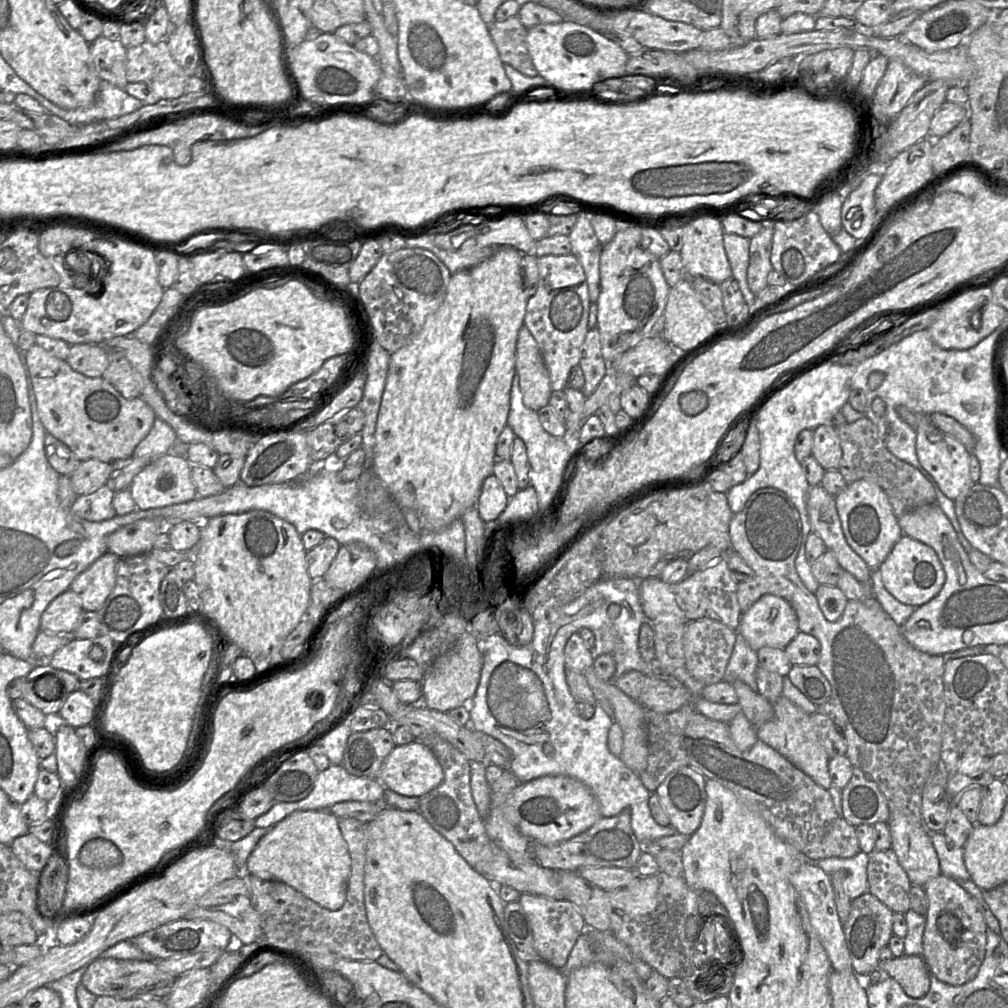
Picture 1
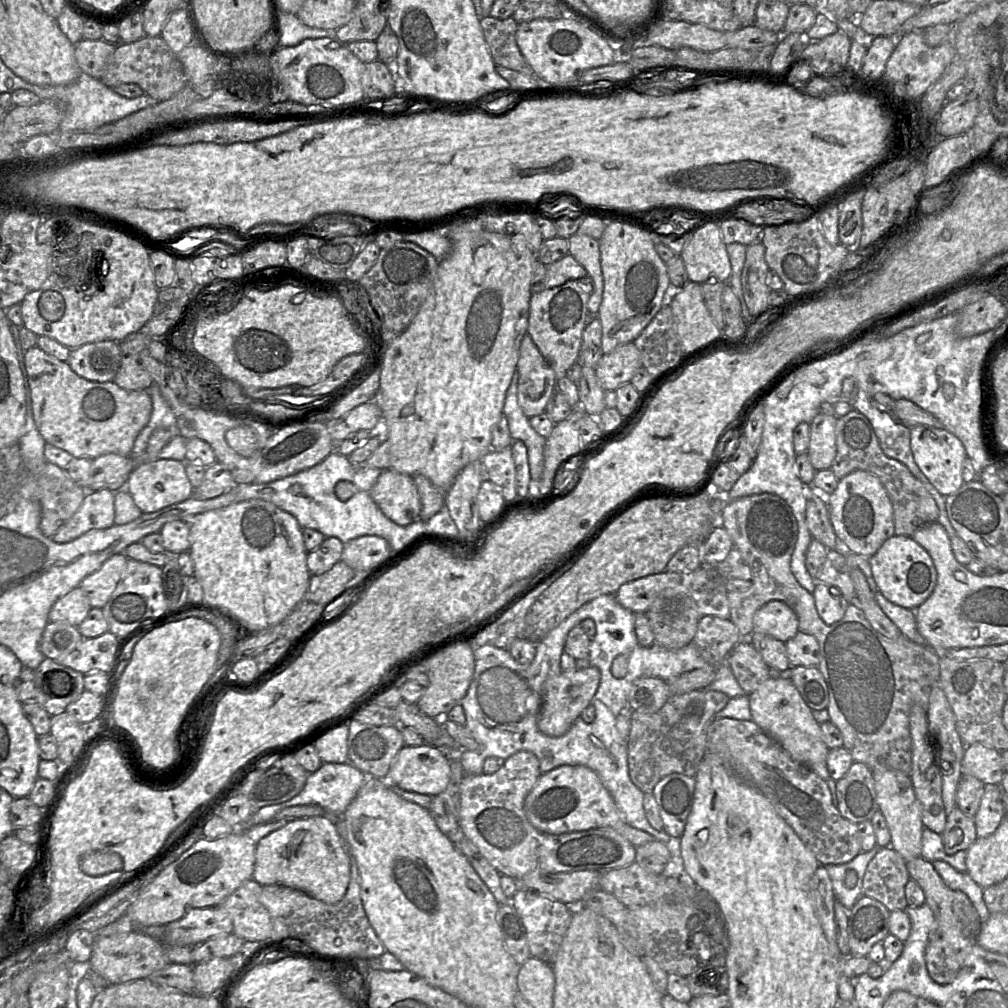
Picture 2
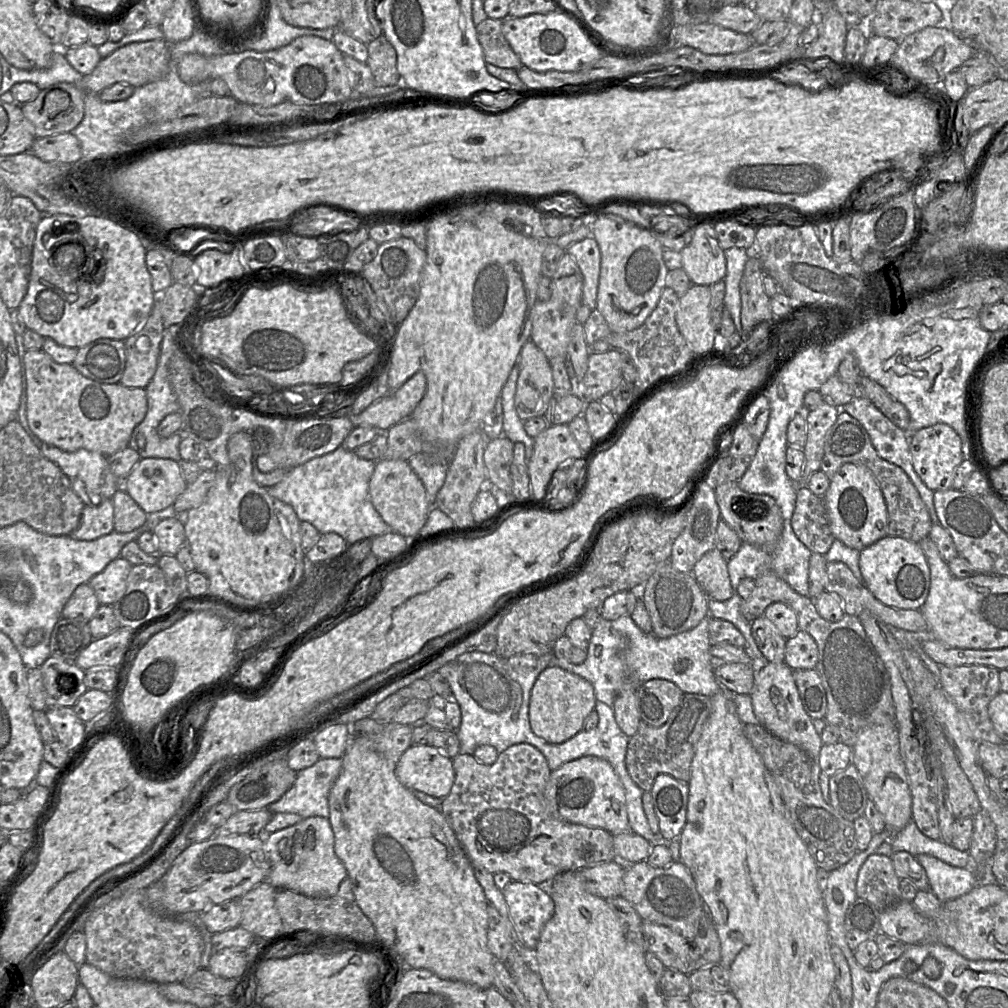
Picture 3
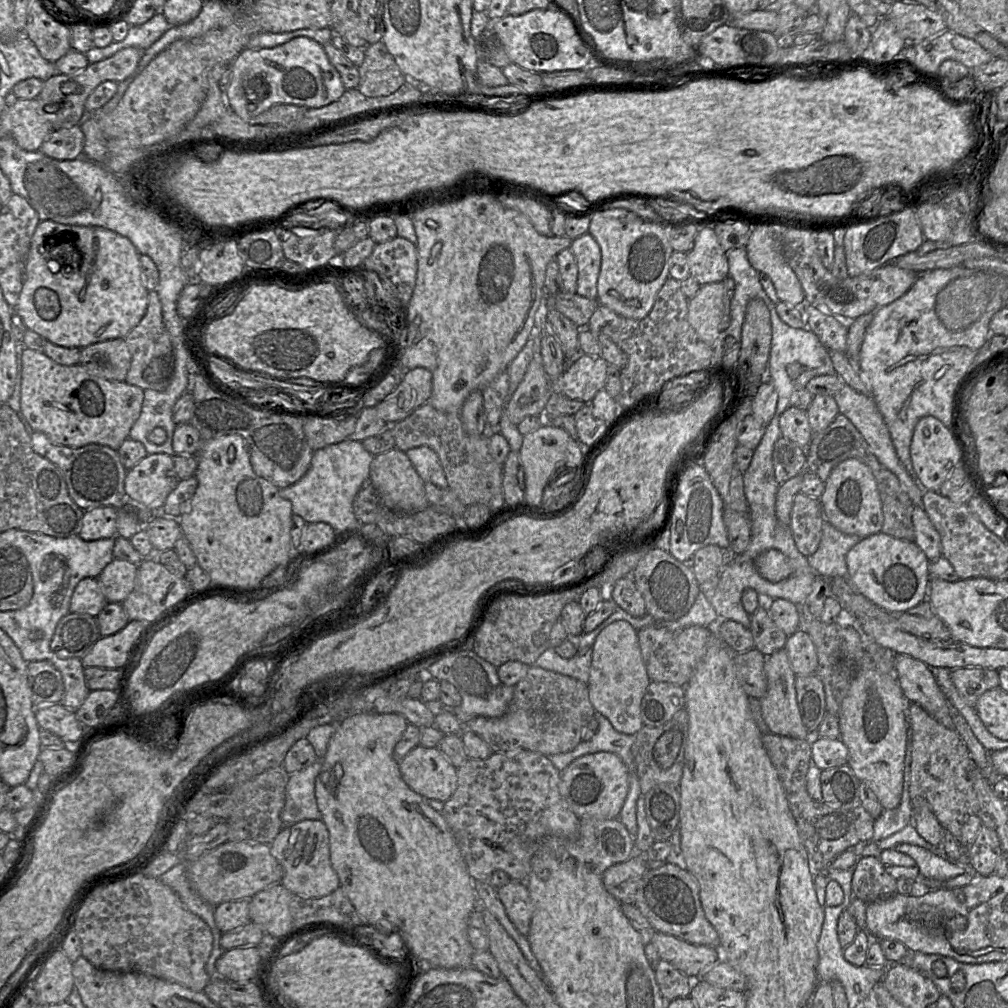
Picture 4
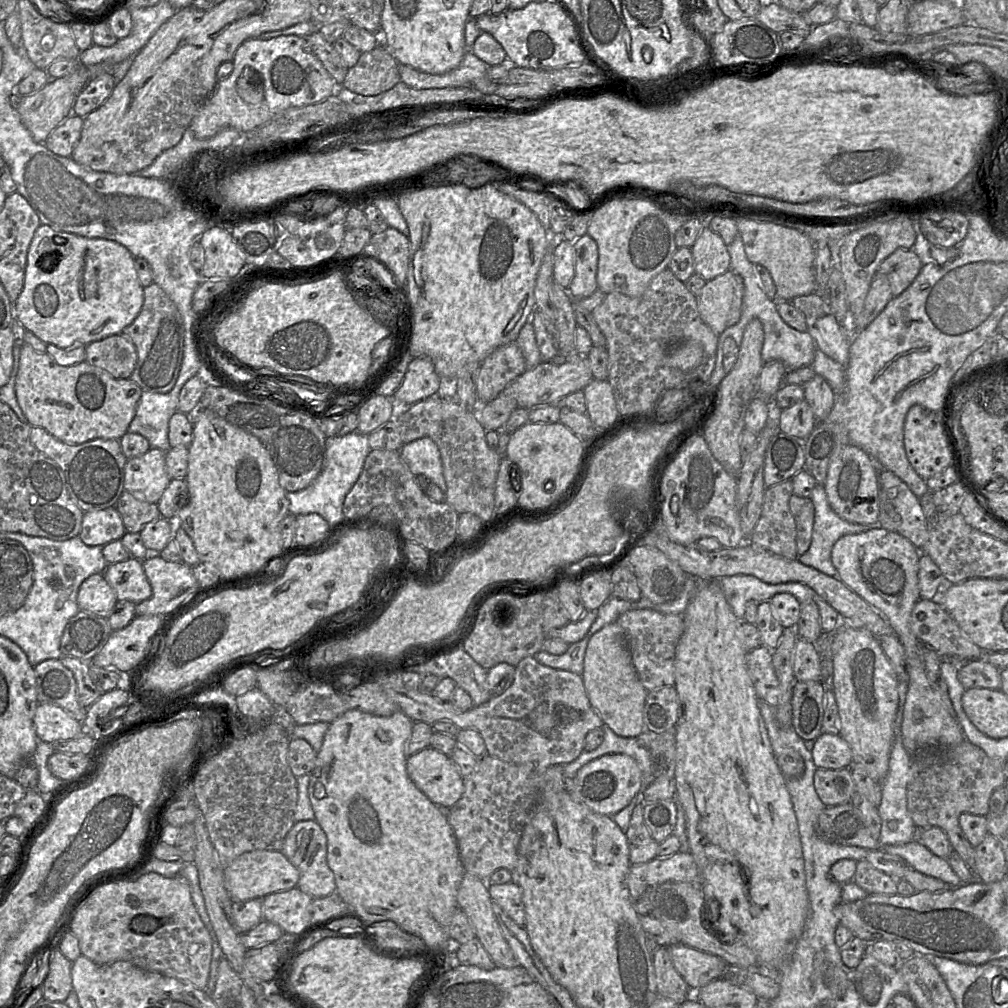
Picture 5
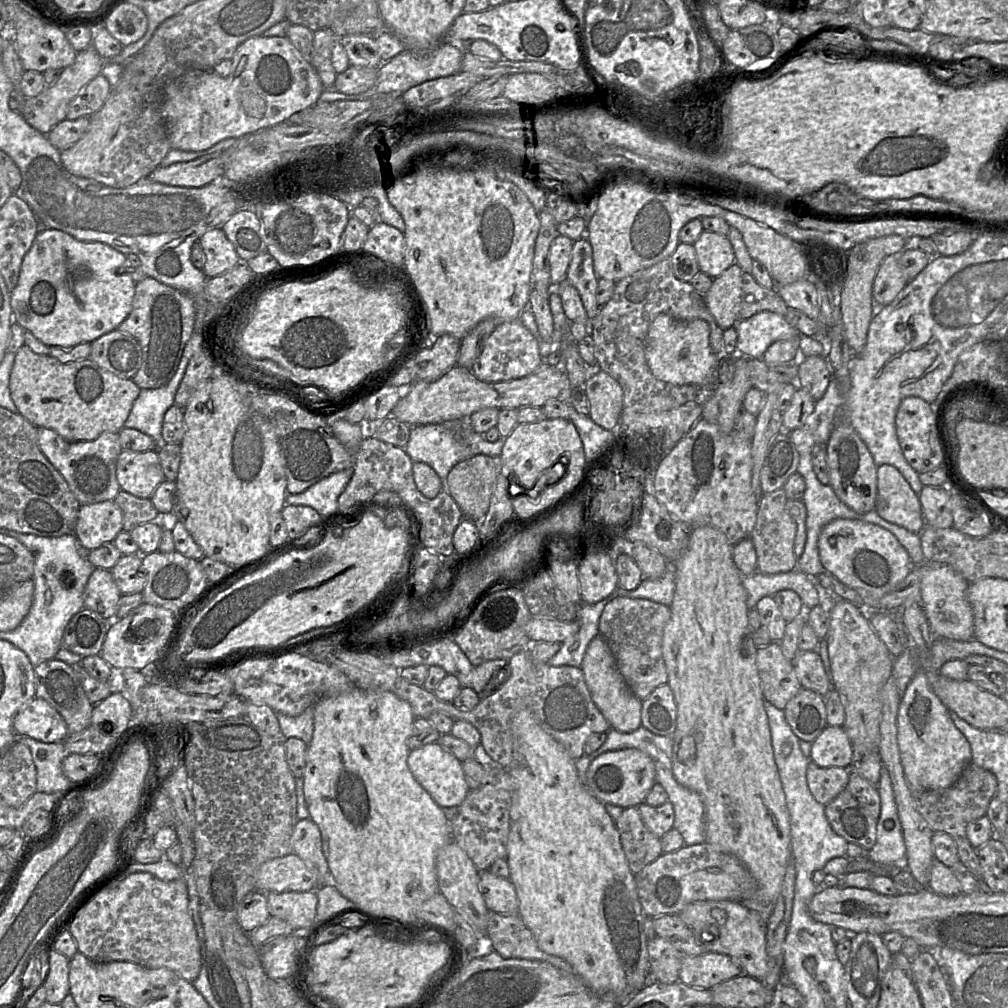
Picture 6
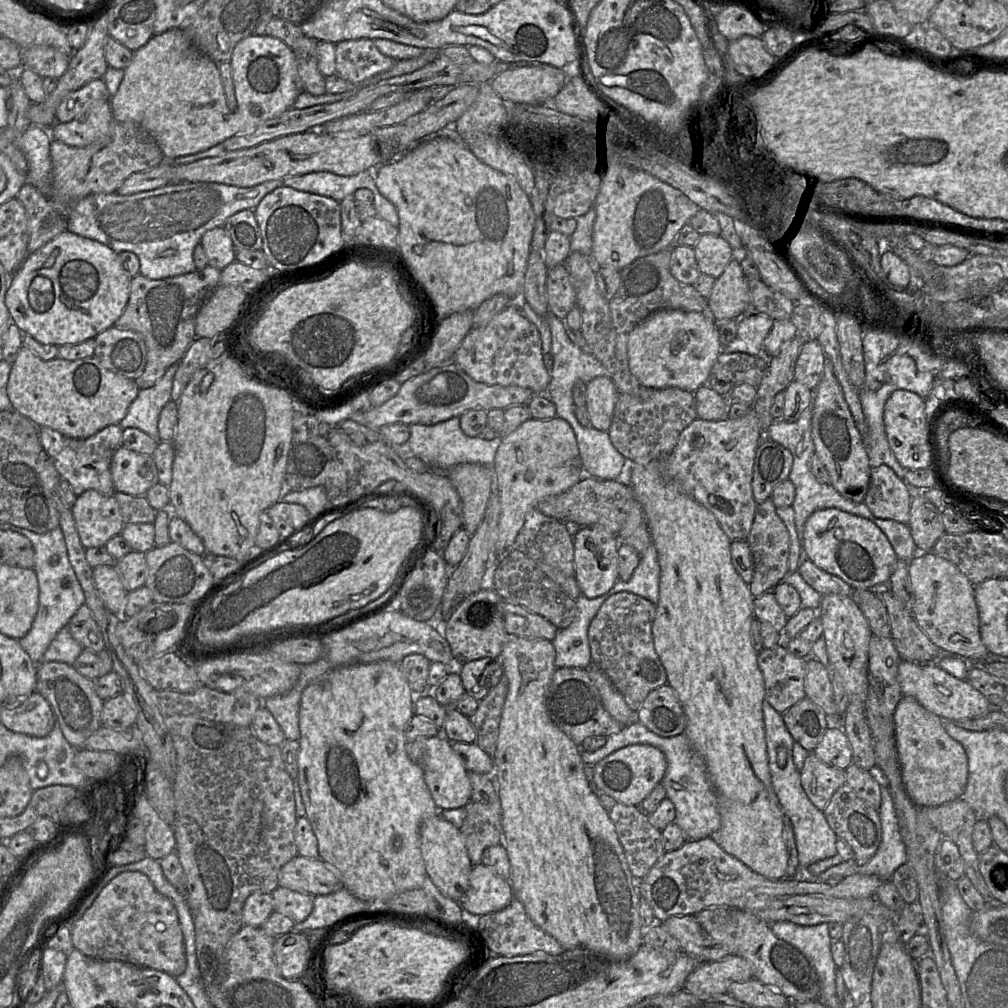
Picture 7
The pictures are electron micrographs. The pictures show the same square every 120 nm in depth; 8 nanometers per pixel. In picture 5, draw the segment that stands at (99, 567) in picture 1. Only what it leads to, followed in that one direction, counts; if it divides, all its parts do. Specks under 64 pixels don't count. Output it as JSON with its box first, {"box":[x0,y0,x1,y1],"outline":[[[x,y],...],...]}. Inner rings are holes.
{"box":[103,557,152,604],"outline":[[[131,557],[109,564],[103,574],[118,601],[129,600],[137,604],[152,596],[152,588],[144,572],[143,562],[139,559]]]}

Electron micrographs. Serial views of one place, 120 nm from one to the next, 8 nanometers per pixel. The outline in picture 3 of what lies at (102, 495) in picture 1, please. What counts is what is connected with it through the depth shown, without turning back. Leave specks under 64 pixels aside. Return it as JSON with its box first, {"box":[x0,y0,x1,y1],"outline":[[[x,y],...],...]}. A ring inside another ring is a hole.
{"box":[69,499,114,541],"outline":[[[111,499],[97,506],[85,505],[79,526],[69,534],[76,540],[91,541],[114,531],[114,507]]]}

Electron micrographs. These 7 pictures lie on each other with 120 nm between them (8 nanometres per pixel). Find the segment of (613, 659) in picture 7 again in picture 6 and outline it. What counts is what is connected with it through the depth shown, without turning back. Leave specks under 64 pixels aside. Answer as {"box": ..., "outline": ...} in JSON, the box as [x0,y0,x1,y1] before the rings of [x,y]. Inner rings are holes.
{"box":[599,597,670,700],"outline":[[[617,597],[604,608],[599,635],[608,643],[616,666],[632,692],[645,700],[660,685],[667,684],[668,673],[662,654],[662,639],[670,620],[670,607],[647,599]]]}

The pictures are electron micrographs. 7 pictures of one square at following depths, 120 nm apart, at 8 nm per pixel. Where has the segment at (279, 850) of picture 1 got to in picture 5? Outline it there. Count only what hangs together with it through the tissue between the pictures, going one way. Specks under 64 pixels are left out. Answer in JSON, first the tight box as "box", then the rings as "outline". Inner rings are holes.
{"box":[282,820,336,898],"outline":[[[315,820],[296,822],[284,839],[282,851],[298,869],[297,888],[312,898],[323,898],[336,893],[335,877],[327,864],[327,837]]]}

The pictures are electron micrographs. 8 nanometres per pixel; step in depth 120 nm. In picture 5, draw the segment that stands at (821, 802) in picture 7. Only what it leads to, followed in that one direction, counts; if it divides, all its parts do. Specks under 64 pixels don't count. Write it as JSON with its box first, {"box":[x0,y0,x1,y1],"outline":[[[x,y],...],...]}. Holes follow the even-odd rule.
{"box":[813,768,855,807],"outline":[[[817,768],[813,783],[825,807],[851,802],[851,797],[855,792],[855,783],[850,768]]]}

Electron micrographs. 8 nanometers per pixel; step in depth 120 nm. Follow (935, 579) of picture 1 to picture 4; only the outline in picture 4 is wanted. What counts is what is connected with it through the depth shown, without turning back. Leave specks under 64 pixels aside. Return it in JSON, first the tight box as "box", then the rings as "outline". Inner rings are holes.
{"box":[846,532,930,613],"outline":[[[883,532],[863,538],[846,555],[848,579],[852,585],[871,602],[890,613],[905,612],[927,599],[930,562],[914,542]]]}

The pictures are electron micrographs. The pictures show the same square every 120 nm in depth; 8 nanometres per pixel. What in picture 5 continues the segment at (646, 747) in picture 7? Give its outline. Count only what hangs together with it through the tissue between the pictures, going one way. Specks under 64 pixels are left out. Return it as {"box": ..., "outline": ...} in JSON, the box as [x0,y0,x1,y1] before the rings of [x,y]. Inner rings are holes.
{"box":[568,753,642,816],"outline":[[[621,753],[604,754],[584,765],[578,771],[577,775],[572,780],[568,781],[568,791],[574,800],[585,804],[592,811],[613,816],[625,808],[633,800],[639,792],[641,784],[642,771],[633,757]]]}

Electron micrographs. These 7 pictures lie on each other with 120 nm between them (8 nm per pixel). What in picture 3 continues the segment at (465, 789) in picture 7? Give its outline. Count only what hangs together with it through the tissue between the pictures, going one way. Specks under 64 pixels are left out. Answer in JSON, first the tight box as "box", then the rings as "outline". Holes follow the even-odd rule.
{"box":[395,745,455,799],"outline":[[[411,745],[395,766],[398,780],[408,789],[415,789],[444,799],[455,780],[453,759],[431,745]]]}

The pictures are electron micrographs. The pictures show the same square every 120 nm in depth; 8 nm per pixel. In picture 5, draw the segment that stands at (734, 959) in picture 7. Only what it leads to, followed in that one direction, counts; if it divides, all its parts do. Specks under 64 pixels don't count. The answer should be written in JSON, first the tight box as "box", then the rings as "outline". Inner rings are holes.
{"box":[667,943,728,990],"outline":[[[676,943],[667,947],[672,963],[692,990],[720,978],[728,964],[720,957]]]}

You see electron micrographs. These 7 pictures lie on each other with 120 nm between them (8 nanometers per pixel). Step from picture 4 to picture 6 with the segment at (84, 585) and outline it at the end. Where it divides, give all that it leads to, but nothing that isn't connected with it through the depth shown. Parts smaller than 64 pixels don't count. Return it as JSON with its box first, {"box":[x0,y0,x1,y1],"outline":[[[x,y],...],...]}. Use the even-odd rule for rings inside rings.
{"box":[83,567,122,621],"outline":[[[96,567],[86,584],[83,600],[84,608],[113,621],[122,594],[110,570]]]}

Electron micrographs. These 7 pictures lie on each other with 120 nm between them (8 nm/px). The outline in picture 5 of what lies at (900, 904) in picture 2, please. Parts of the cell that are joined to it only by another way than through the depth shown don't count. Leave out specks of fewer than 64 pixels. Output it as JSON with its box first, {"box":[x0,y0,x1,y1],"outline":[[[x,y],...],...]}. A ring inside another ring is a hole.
{"box":[853,859,902,895],"outline":[[[861,859],[857,862],[856,871],[853,880],[860,888],[866,891],[867,894],[885,894],[894,895],[897,893],[897,881],[902,879],[896,879],[884,872],[876,869],[866,859]]]}

